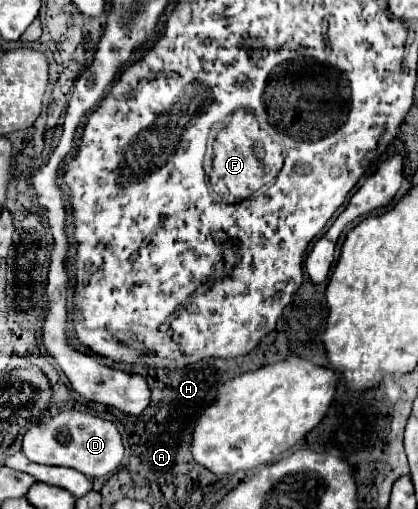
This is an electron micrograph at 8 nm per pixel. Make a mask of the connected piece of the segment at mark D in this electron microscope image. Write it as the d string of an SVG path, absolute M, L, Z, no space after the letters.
M74 409L46 417L40 425L28 429L22 439L22 451L34 463L72 467L90 479L112 475L124 457L122 437L114 421Z

